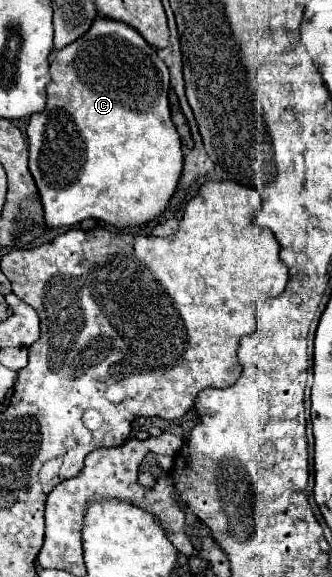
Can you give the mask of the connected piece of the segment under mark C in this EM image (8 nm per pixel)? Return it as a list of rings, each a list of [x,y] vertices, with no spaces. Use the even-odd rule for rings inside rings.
[[[97,17],[97,21],[83,35],[83,39],[51,55],[51,83],[47,85],[47,105],[41,113],[31,115],[31,121],[27,125],[27,139],[29,139],[29,171],[37,183],[41,203],[45,209],[45,223],[49,227],[73,227],[83,219],[101,219],[115,227],[131,227],[147,223],[167,209],[183,169],[181,139],[173,125],[169,109],[169,69],[157,57],[157,51],[131,25],[123,21],[113,21],[109,17]]]

